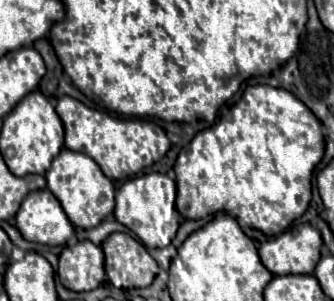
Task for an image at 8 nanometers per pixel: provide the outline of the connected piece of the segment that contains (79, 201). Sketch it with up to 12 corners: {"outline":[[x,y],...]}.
{"outline":[[62,148],[48,190],[74,226],[114,210],[114,184],[84,152]]}

